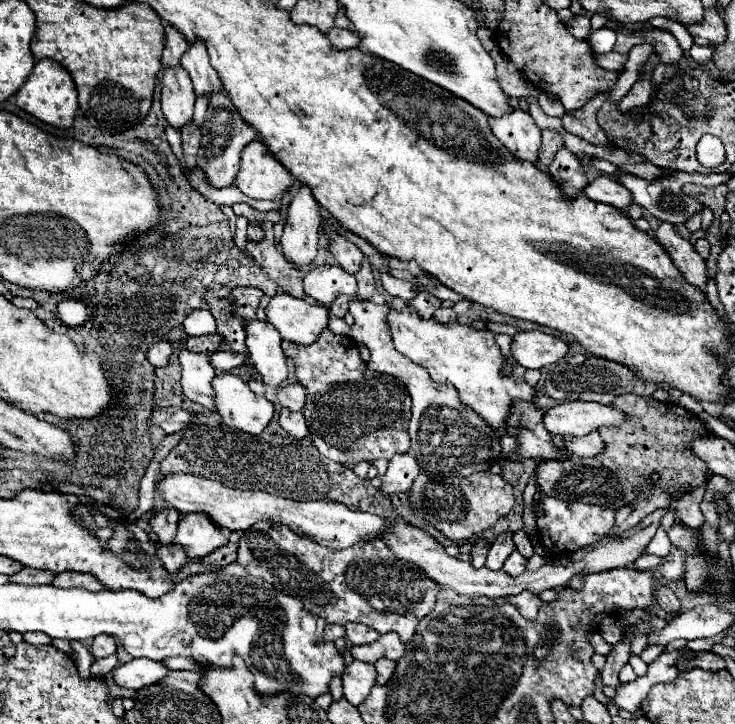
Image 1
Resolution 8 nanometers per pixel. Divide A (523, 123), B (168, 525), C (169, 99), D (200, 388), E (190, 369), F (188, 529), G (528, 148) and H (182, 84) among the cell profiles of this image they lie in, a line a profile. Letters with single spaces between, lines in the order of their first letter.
A G
B
C H
D E
F

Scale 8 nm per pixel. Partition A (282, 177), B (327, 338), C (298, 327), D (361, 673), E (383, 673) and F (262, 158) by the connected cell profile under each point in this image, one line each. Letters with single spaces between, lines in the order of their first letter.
A F
B
C
D
E

